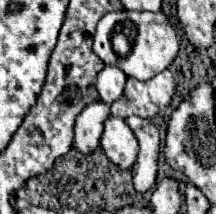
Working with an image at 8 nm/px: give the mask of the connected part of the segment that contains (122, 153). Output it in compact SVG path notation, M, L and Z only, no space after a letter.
M108 118L104 126L104 134L100 140L104 154L122 170L134 166L138 156L138 140L134 132L122 118Z

